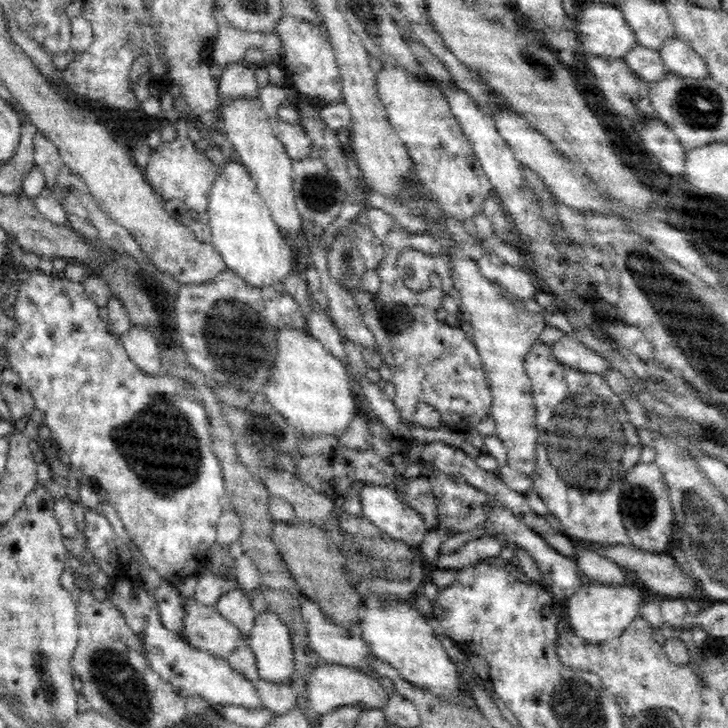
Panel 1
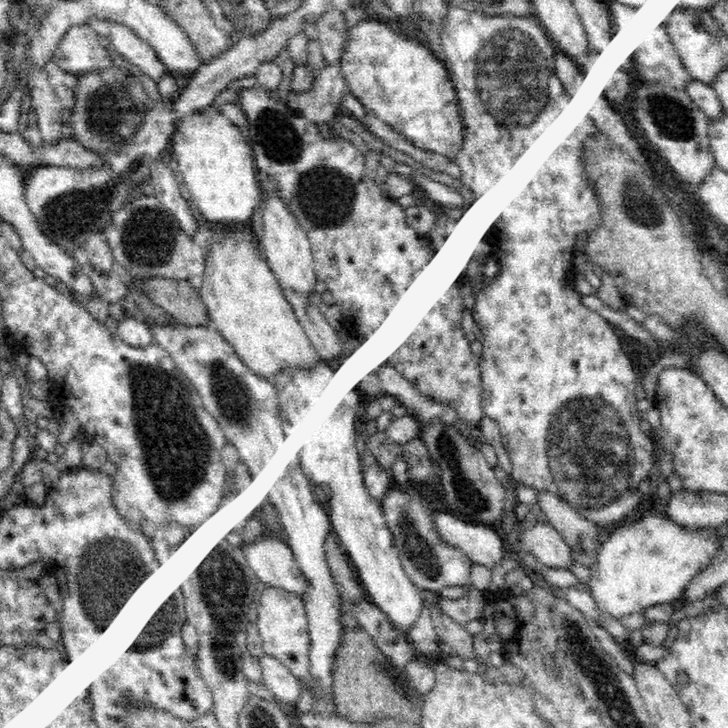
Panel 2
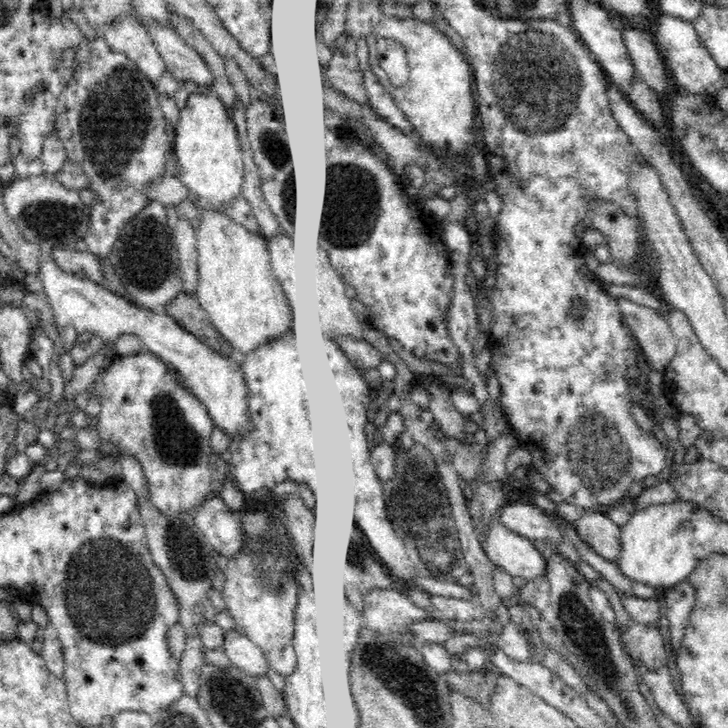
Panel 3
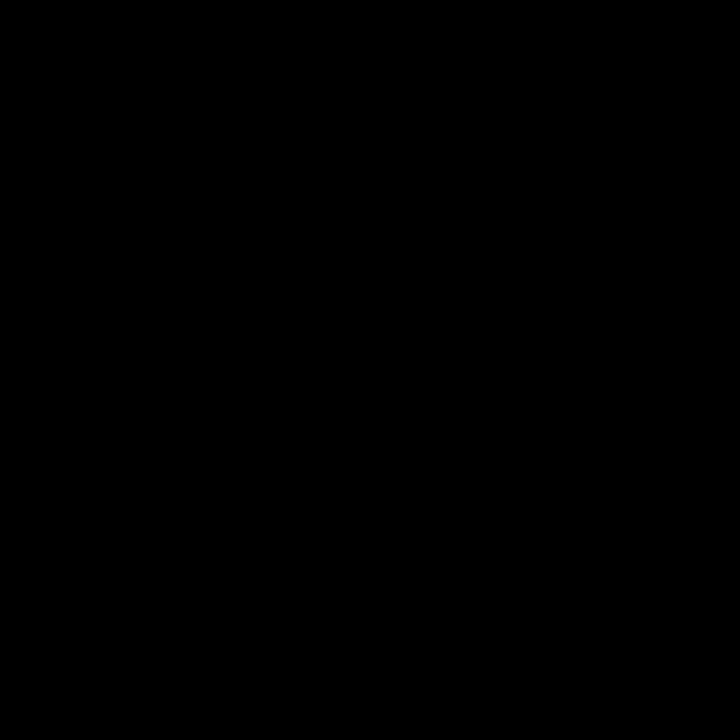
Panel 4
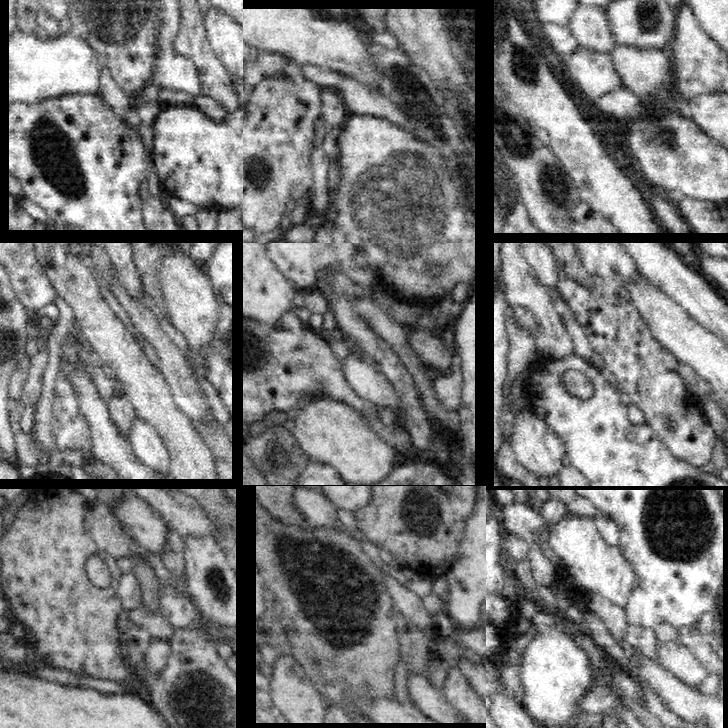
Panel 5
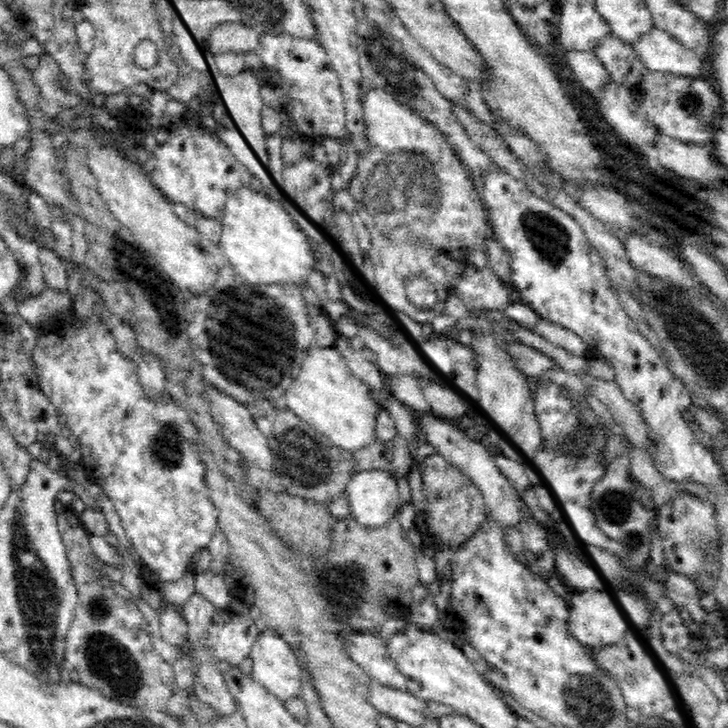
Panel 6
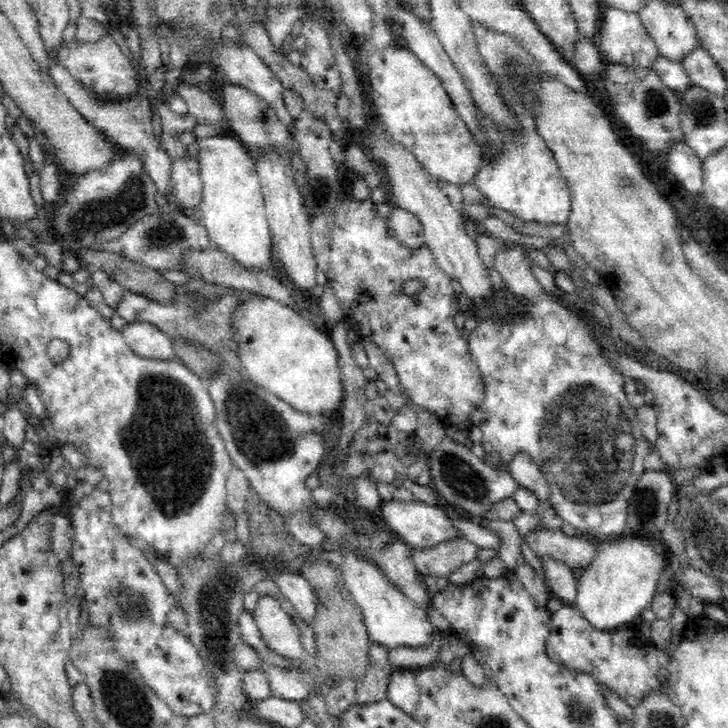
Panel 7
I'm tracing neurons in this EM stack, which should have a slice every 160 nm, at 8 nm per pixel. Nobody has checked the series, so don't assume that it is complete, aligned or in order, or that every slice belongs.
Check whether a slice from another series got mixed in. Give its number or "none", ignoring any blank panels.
none

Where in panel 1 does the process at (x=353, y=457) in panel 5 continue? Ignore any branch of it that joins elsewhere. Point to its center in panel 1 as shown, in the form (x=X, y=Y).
(x=310, y=389)

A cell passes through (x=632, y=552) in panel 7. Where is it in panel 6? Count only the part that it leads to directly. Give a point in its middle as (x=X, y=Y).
(x=596, y=622)

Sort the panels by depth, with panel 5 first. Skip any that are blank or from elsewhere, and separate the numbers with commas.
5, 6, 1, 7, 2, 3

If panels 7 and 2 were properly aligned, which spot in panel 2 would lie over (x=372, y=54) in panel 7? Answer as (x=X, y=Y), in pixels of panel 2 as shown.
(x=369, y=52)

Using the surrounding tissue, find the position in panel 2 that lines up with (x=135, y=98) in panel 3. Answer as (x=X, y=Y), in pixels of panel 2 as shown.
(x=133, y=88)

